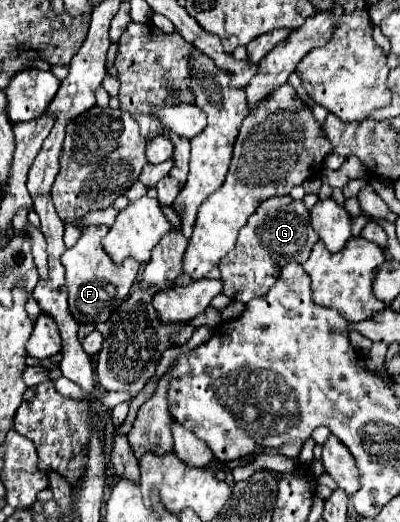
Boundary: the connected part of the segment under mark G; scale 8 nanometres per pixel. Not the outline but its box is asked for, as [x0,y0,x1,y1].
[220,195,318,303]

